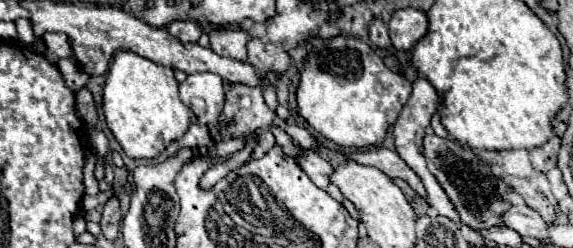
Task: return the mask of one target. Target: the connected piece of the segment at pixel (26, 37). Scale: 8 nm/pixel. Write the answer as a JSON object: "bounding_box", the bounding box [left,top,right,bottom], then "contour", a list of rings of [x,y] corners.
{"bounding_box":[16,19,36,45],"contour":[[[16,19],[16,27],[18,27],[18,39],[24,43],[24,45],[32,45],[36,41],[36,35],[32,33],[32,27],[26,19]]]}

